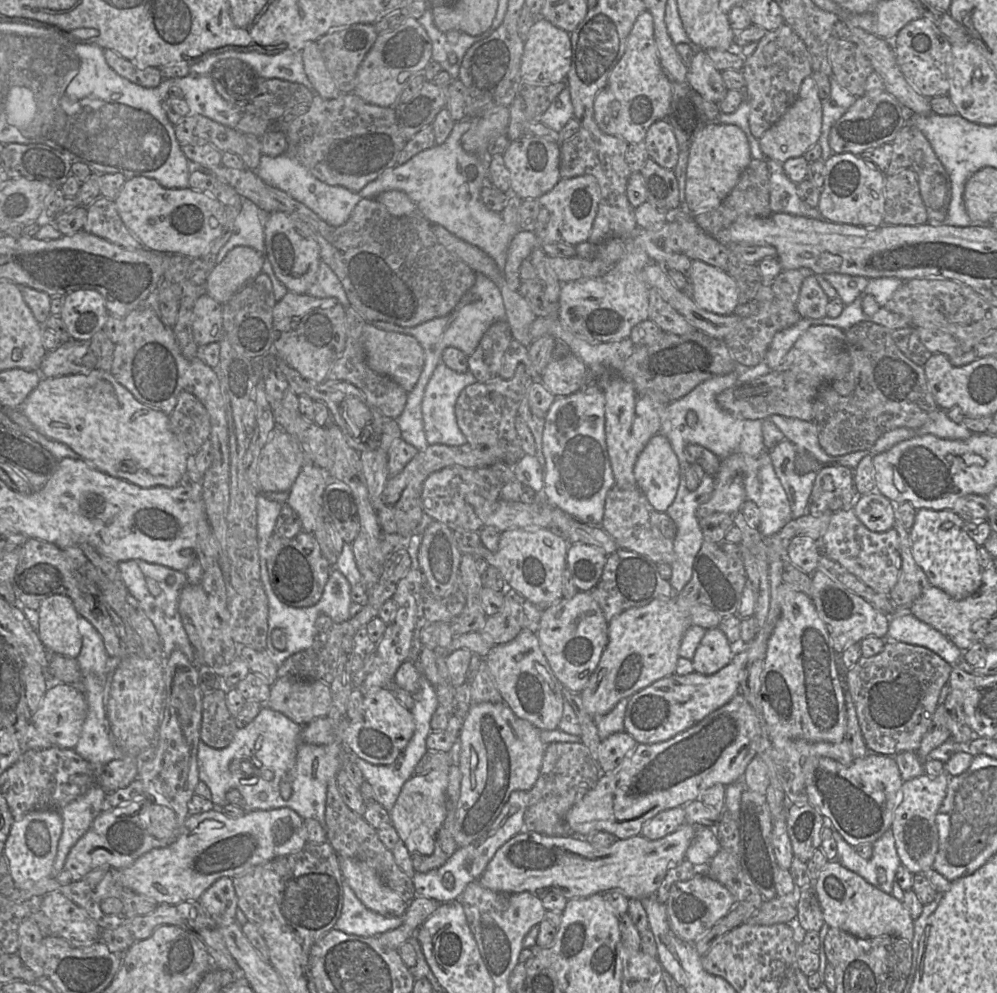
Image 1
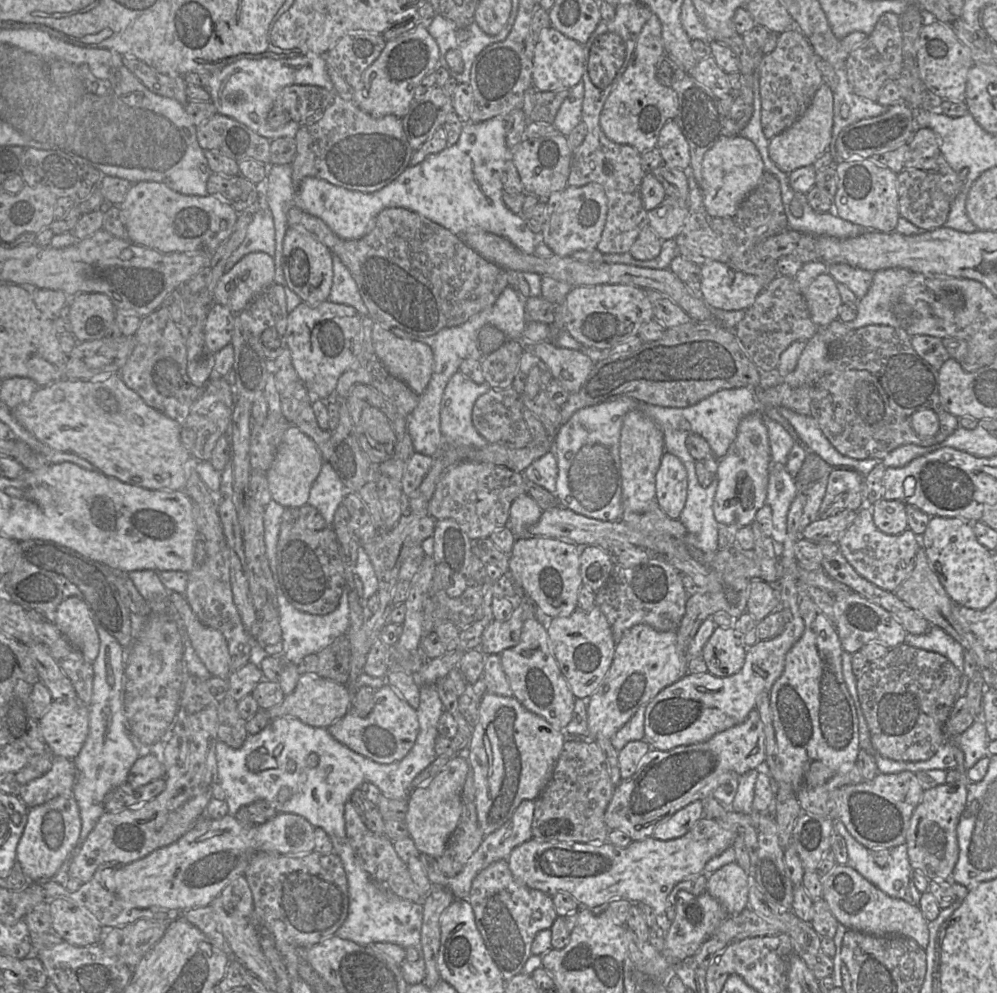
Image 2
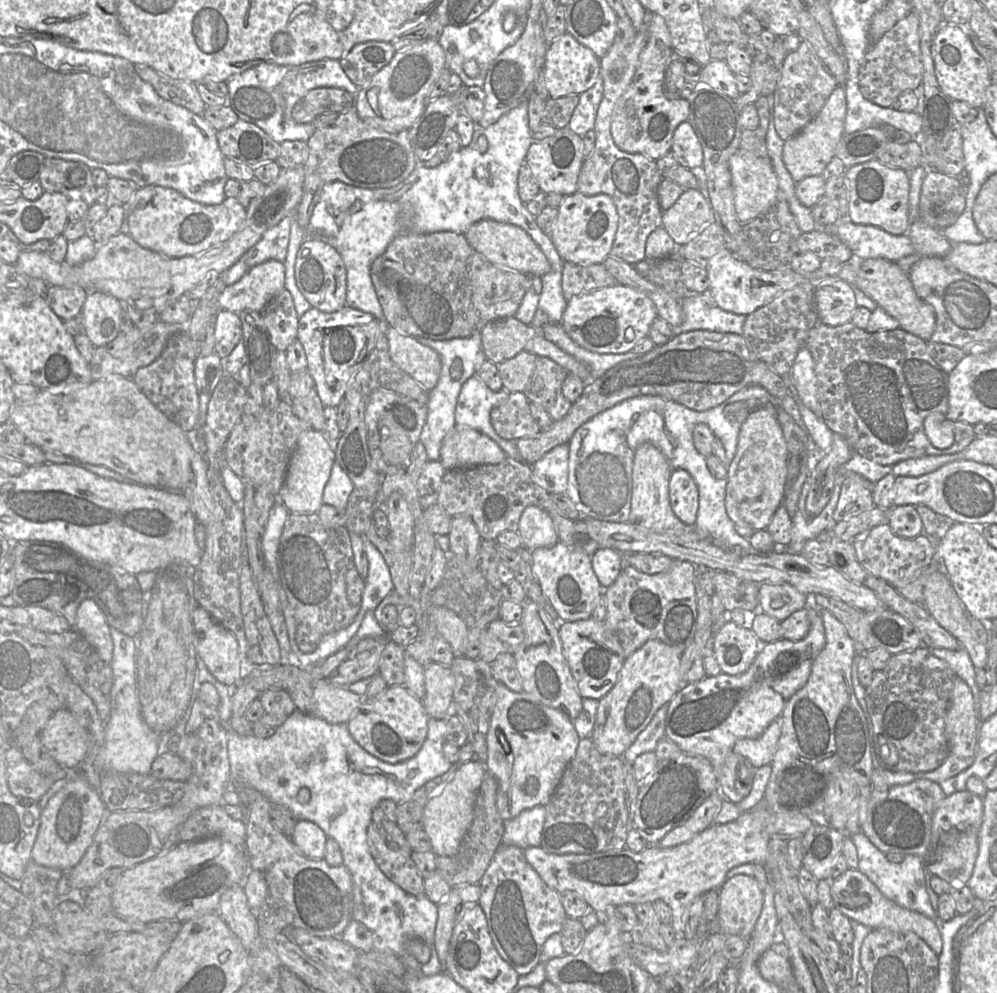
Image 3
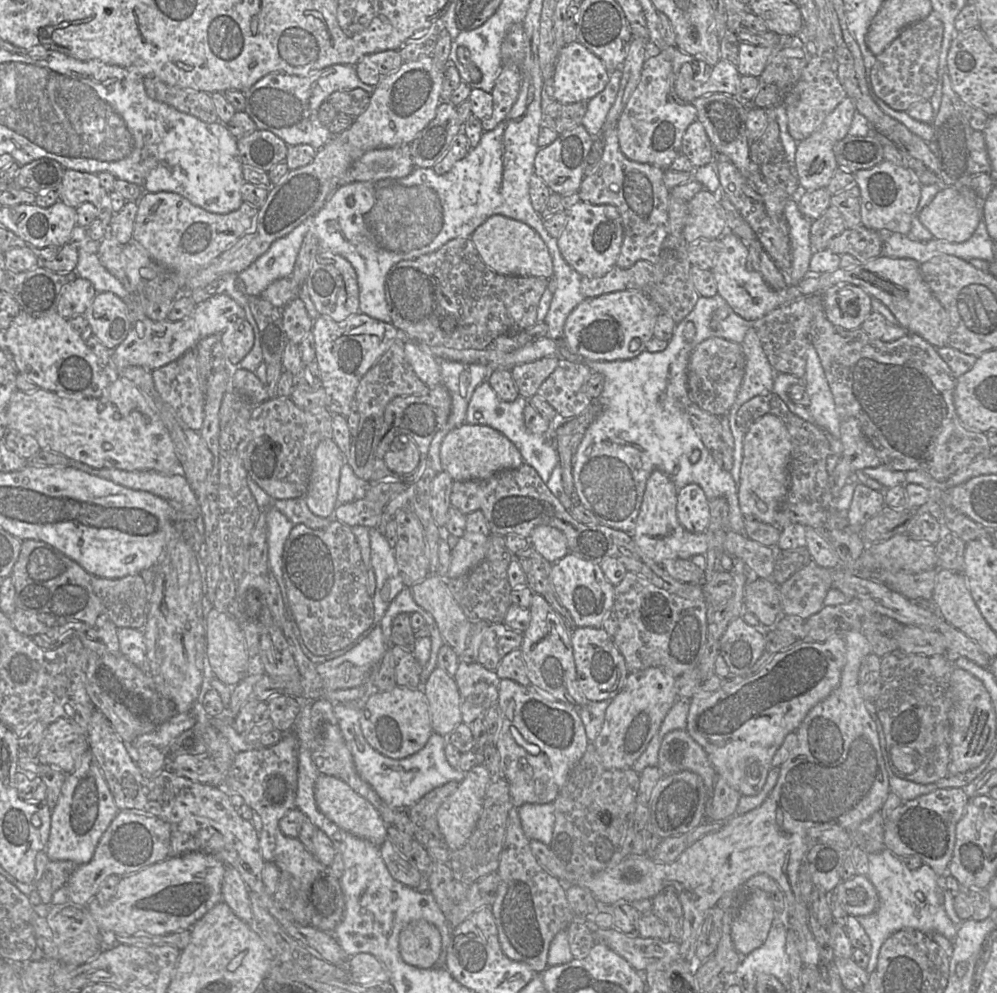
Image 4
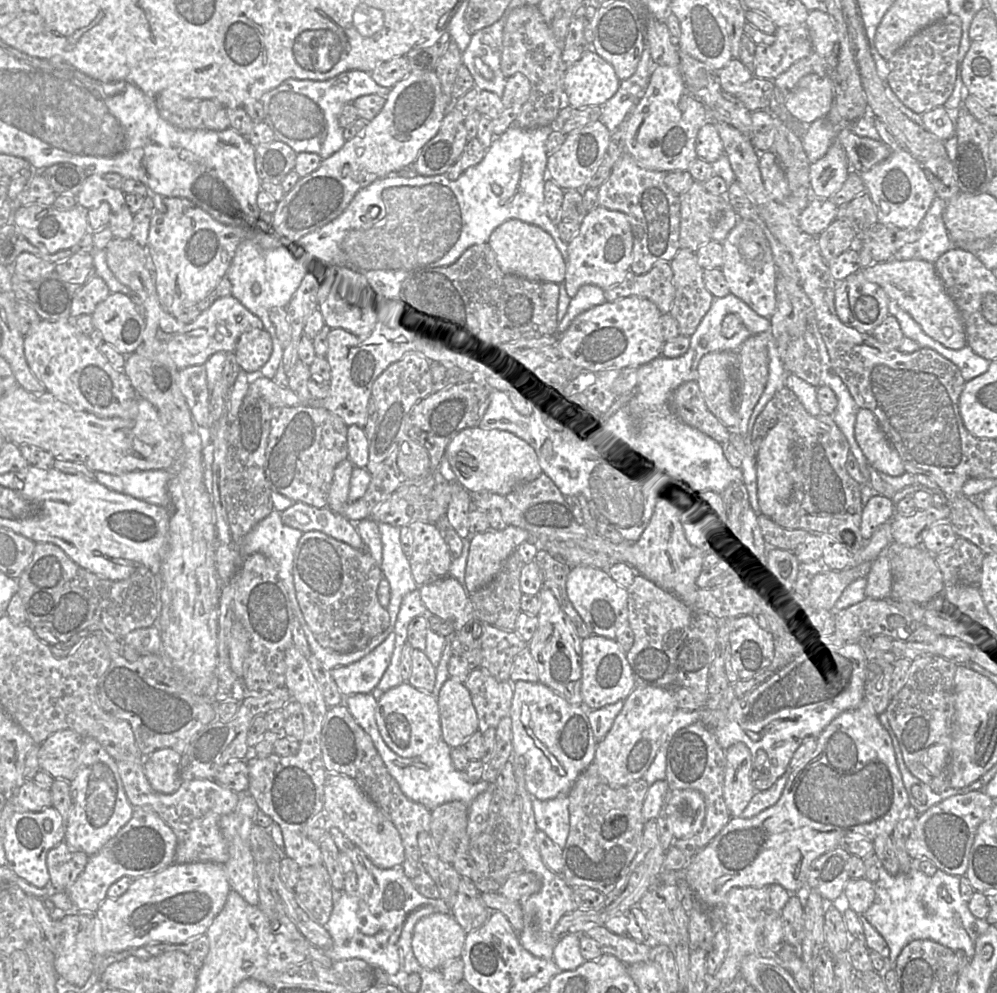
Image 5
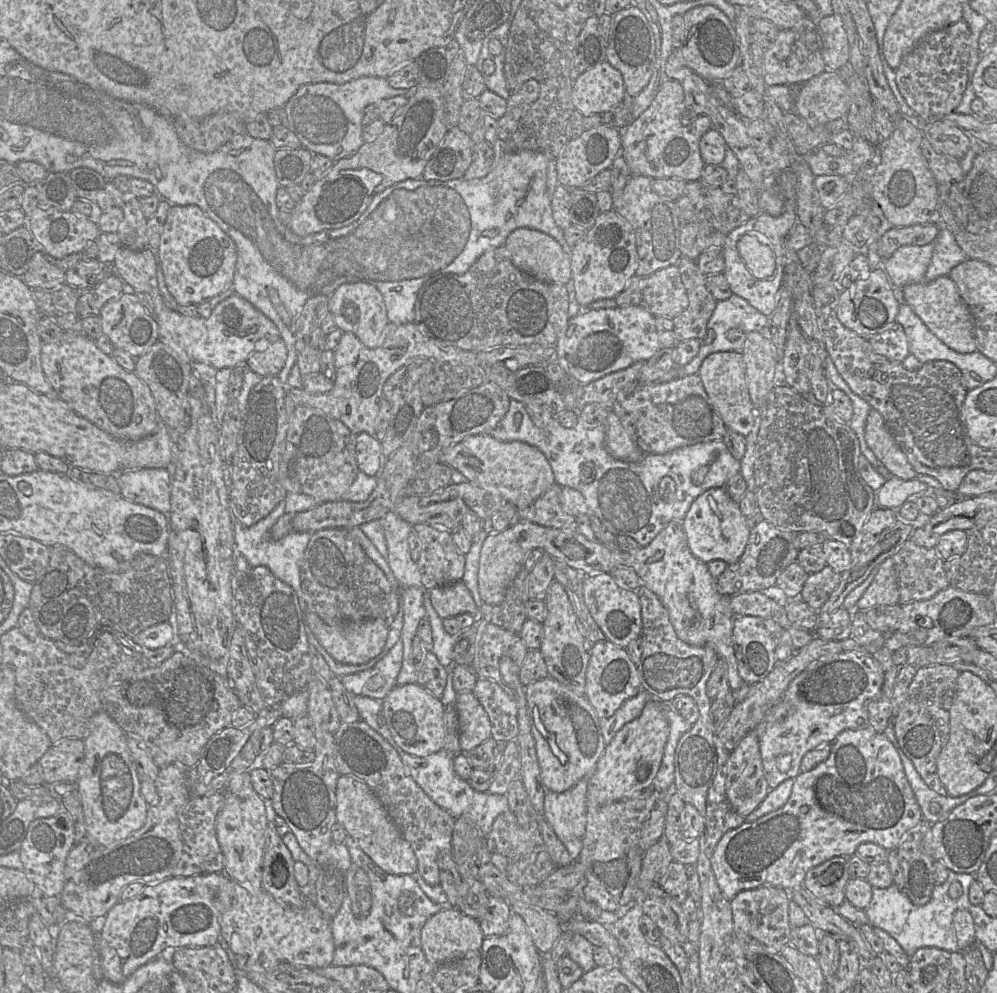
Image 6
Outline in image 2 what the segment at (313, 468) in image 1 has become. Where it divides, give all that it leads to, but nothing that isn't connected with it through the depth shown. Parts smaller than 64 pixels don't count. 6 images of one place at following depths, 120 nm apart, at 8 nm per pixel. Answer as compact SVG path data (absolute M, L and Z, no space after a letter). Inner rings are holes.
M324 462L311 486L307 505L316 508L326 523L331 525L347 490L331 465Z

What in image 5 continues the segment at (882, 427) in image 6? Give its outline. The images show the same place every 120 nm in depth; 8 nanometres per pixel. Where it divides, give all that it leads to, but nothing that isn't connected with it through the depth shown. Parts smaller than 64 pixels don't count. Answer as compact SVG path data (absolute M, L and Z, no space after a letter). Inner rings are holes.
M860 408L855 422L856 441L869 464L878 472L901 476L906 472L904 464L882 431L872 411Z

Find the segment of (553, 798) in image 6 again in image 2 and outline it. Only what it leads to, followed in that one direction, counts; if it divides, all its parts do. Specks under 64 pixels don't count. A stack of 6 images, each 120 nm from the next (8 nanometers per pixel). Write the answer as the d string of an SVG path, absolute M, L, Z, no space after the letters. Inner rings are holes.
M524 800L503 826L484 837L482 843L470 857L463 870L455 876L446 887L453 894L455 899L467 899L472 882L481 871L488 868L496 861L507 859L515 847L533 838L532 820L534 808L534 800Z

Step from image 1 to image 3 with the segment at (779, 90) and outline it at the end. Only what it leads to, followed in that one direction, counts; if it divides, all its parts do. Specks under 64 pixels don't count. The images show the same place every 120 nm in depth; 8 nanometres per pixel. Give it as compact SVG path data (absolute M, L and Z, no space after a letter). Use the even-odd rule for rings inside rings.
M802 41L795 51L787 54L784 59L781 76L772 94L773 96L773 123L778 136L786 141L800 132L820 112L833 90L839 86L817 59L807 42Z

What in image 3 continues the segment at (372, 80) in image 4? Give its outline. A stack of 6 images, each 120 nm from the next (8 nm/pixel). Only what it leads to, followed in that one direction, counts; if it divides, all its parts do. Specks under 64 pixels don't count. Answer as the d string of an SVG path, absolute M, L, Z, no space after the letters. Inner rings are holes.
M371 40L354 45L339 61L349 79L358 87L363 87L389 64L396 52L391 42Z

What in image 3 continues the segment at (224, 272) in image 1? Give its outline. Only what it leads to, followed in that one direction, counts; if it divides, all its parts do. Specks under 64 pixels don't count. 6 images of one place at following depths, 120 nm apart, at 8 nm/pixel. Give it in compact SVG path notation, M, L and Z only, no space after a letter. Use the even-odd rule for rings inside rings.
M268 260L252 267L239 281L227 285L218 297L220 309L240 313L246 310L261 311L279 292L285 289L285 268L282 262Z

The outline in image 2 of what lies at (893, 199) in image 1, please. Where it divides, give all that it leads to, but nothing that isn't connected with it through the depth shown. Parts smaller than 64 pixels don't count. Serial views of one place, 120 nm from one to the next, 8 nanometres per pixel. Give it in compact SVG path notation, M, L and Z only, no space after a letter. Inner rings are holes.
M920 169L897 175L900 217L922 231L945 227L952 201L939 187L938 175Z

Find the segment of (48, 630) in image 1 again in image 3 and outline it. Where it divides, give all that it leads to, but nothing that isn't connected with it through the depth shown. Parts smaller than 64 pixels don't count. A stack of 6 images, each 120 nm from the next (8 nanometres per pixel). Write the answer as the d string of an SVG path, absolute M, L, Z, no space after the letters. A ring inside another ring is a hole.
M85 599L78 607L74 629L80 632L95 648L101 659L110 662L113 657L111 626L92 599Z

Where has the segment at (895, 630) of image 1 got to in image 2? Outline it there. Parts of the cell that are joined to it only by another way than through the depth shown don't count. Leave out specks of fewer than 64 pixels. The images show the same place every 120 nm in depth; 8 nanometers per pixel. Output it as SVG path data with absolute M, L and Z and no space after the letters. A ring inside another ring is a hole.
M932 625L924 634L907 633L905 637L905 643L920 649L937 652L948 658L961 673L961 685L964 669L964 648L951 635L946 633L940 627Z

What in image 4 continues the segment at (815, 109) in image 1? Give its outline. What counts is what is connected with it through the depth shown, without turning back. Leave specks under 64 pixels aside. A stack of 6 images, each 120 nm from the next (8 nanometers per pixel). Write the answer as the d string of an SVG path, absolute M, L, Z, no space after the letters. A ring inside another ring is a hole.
M849 97L844 98L810 136L797 143L794 170L802 191L813 191L827 187L838 168L834 147L848 135L854 113L856 113L856 109L853 102Z

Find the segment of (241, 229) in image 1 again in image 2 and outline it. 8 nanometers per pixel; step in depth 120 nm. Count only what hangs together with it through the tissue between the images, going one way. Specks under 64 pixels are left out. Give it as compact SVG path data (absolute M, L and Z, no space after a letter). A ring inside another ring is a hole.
M260 208L249 223L243 242L227 258L224 270L225 272L231 270L238 261L249 253L264 252L273 257L275 251L273 215L269 208Z

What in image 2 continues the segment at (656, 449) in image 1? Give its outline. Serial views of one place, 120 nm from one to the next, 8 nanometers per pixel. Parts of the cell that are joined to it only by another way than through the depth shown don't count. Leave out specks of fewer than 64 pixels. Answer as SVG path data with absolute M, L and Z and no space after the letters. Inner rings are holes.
M665 453L655 477L656 499L664 513L679 519L687 499L687 471L678 457Z

